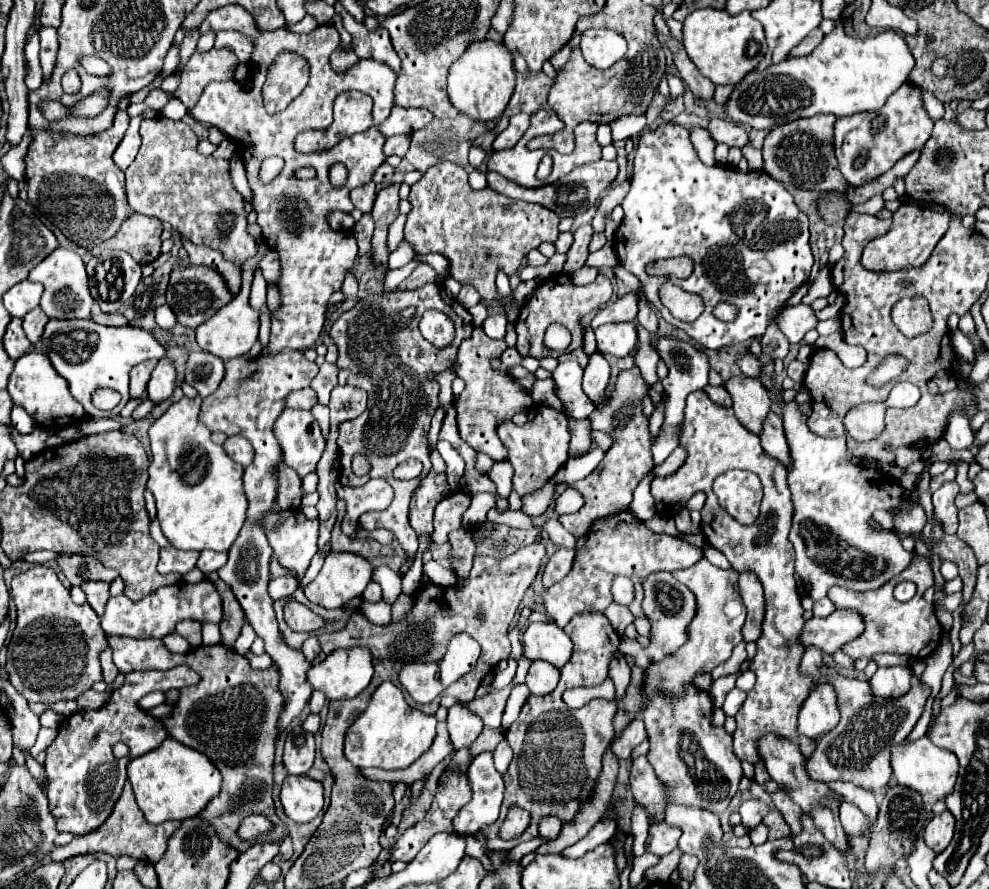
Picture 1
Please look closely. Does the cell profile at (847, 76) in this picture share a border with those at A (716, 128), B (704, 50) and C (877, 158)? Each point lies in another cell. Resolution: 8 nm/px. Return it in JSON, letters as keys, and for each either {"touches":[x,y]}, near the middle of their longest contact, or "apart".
{"A":{"touches":[736,123]},"B":{"touches":[745,76]},"C":{"touches":[876,109]}}

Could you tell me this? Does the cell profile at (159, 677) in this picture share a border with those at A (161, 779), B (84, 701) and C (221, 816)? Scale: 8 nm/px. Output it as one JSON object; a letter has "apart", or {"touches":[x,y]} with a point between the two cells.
{"A":{"touches":[141,754]},"B":{"touches":[97,708]},"C":{"touches":[190,668]}}

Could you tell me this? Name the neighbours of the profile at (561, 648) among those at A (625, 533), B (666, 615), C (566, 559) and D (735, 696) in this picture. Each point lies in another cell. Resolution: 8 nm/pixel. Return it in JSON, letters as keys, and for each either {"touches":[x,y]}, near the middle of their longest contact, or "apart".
{"A":{"touches":[555,624]},"B":"apart","C":"apart","D":"apart"}

